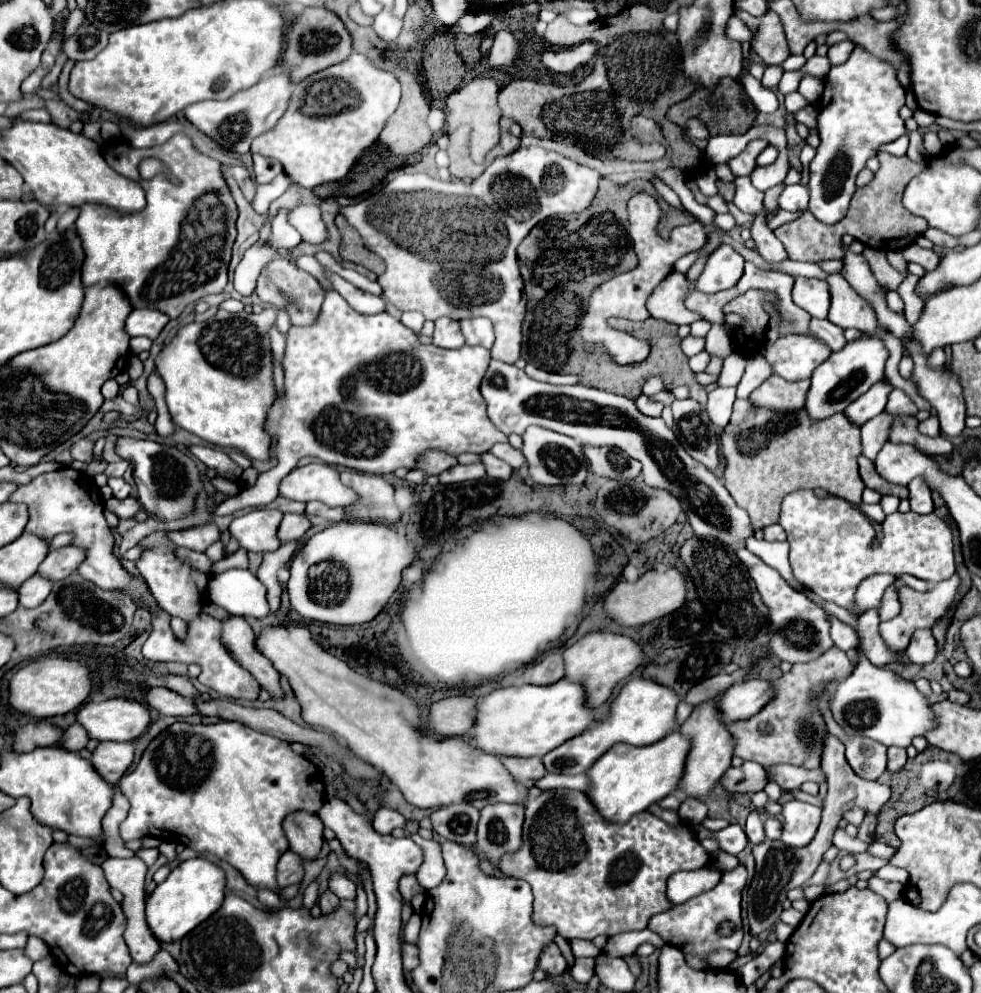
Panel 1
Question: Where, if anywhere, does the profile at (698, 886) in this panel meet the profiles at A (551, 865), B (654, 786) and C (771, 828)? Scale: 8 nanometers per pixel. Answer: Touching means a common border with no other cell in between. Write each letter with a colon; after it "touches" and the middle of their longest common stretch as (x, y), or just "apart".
A: touches (677, 872)
B: apart
C: apart

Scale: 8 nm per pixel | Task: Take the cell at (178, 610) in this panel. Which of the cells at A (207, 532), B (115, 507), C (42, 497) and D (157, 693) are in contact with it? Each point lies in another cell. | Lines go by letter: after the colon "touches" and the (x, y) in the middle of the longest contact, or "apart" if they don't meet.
A: touches (181, 546)
B: apart
C: touches (148, 591)
D: apart

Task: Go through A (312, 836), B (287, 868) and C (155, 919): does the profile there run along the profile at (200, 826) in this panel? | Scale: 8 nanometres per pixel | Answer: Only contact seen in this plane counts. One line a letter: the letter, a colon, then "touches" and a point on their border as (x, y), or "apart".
A: touches (287, 817)
B: touches (275, 869)
C: touches (207, 857)

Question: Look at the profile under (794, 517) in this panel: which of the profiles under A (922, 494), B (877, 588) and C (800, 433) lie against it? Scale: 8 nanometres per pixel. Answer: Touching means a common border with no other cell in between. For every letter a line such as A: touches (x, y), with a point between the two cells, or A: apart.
A: touches (921, 513)
B: touches (864, 579)
C: touches (786, 495)

